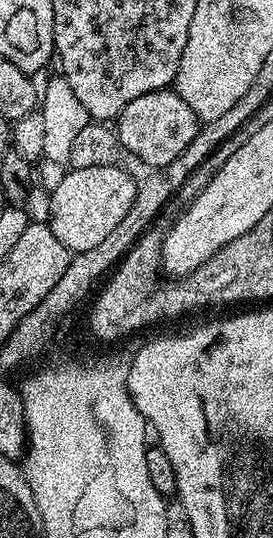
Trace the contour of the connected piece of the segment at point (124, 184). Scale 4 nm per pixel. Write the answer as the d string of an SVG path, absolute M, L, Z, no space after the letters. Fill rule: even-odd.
M119 164L106 167L69 168L68 174L53 187L46 223L51 227L55 238L62 242L62 247L66 247L73 254L90 251L90 247L98 247L98 243L102 243L102 239L106 239L106 235L110 235L110 231L114 231L114 227L122 223L126 211L130 211L130 203L134 203L138 181L135 176L132 178L126 170L120 168Z

